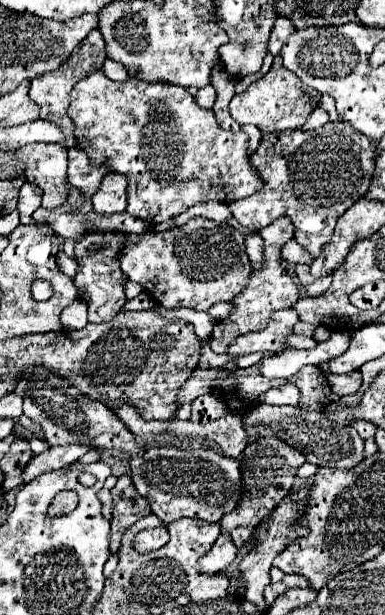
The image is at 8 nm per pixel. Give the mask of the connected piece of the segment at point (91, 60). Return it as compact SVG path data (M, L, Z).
M93 30L93 34L89 34L77 48L75 54L71 54L63 66L59 66L59 70L53 70L51 74L43 74L43 78L33 78L31 80L31 100L39 104L39 116L43 120L49 120L53 124L59 124L63 128L63 134L65 134L65 146L71 148L75 146L75 136L73 136L73 122L71 118L65 114L67 106L69 106L69 92L71 88L81 80L85 78L87 74L95 72L95 70L101 70L103 62L107 60L107 54L105 54L105 40L101 36L99 30Z

